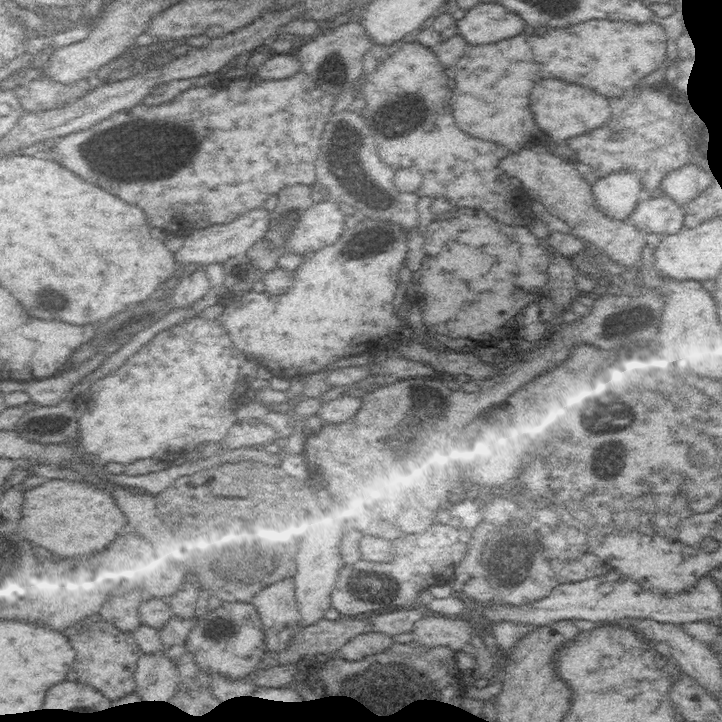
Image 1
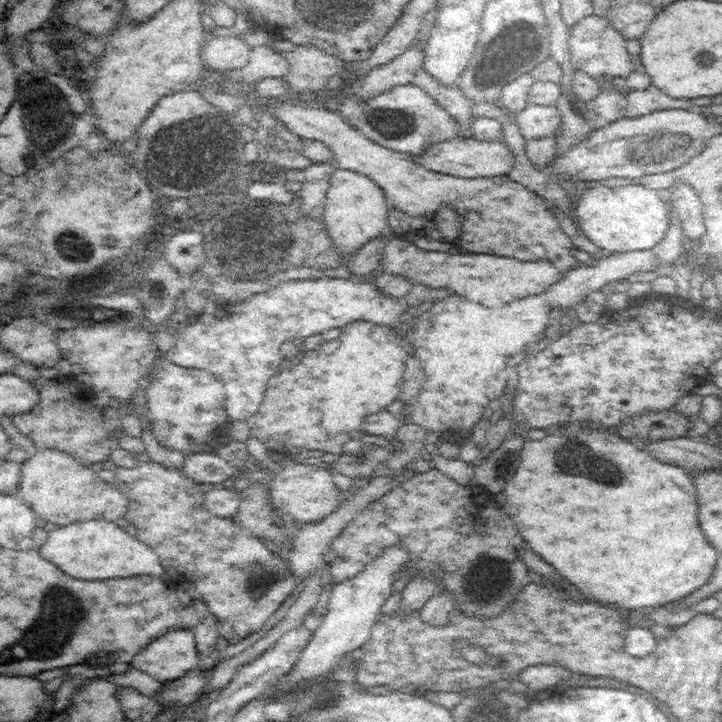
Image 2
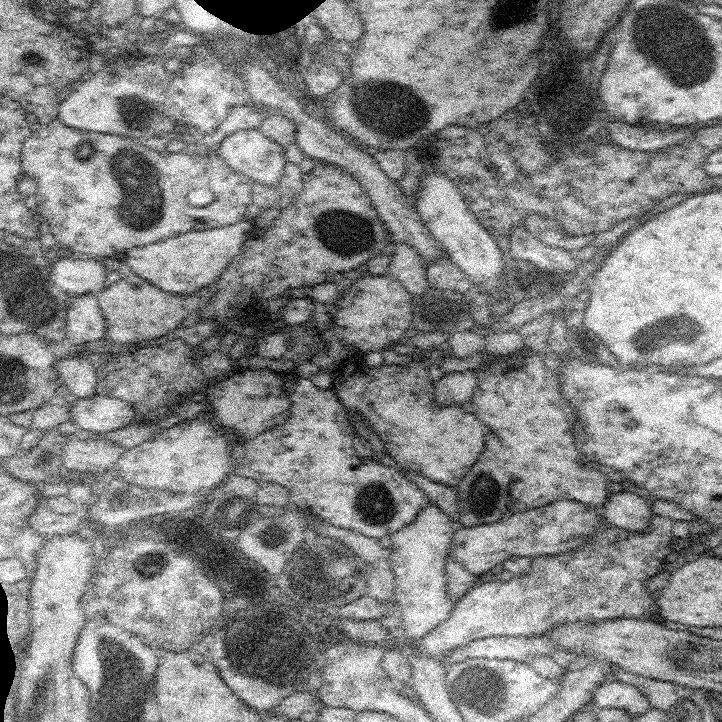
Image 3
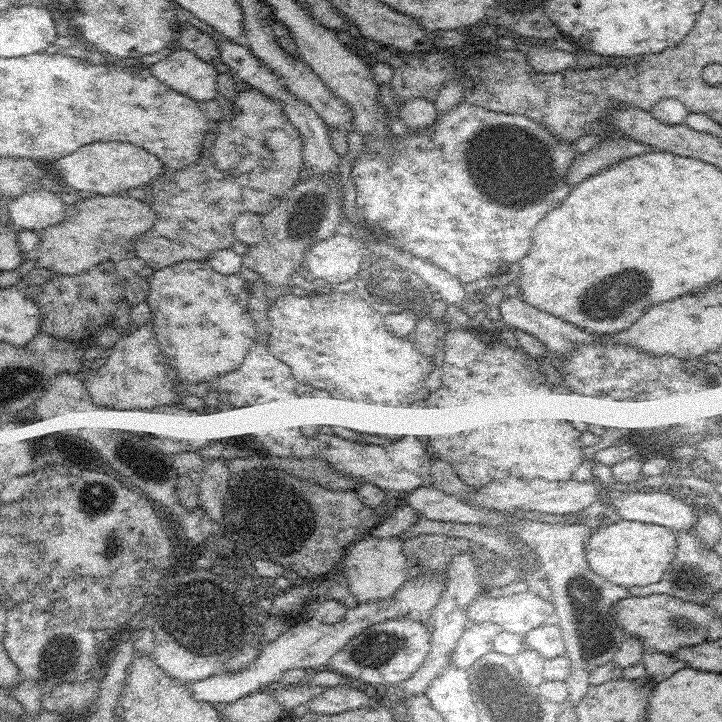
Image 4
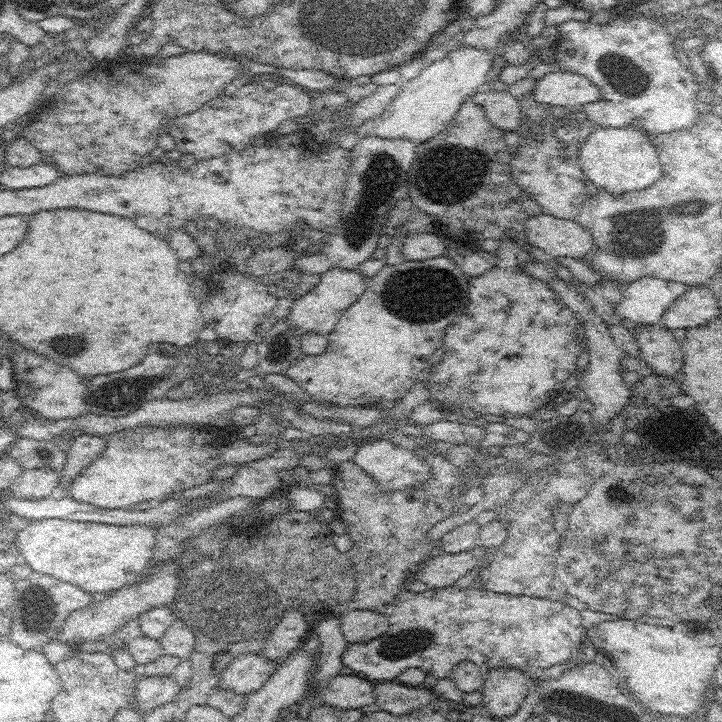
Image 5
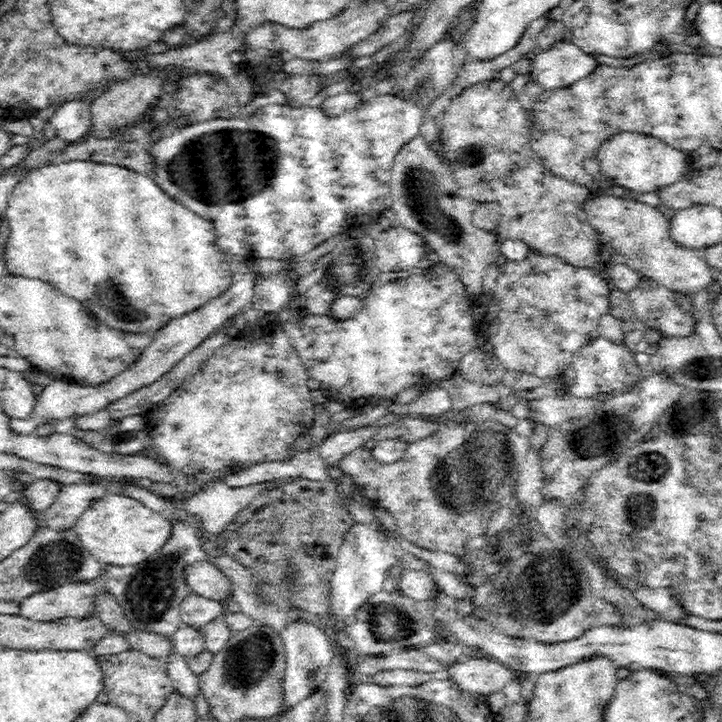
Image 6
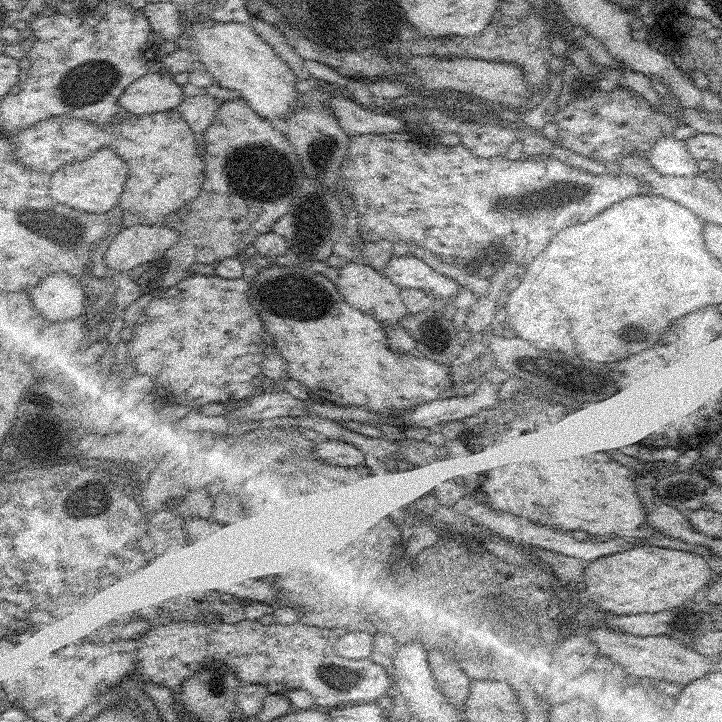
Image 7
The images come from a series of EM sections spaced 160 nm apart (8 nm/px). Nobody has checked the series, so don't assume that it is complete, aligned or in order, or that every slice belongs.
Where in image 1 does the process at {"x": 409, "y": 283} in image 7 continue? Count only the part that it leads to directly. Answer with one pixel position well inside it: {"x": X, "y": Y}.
{"x": 202, "y": 246}

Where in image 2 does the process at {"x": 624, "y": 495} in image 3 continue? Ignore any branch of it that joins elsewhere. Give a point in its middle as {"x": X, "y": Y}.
{"x": 577, "y": 283}

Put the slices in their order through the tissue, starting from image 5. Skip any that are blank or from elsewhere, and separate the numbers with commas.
5, 7, 1, 6, 4, 2, 3

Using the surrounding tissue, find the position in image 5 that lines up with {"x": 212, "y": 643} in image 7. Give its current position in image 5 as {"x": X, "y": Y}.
{"x": 504, "y": 616}

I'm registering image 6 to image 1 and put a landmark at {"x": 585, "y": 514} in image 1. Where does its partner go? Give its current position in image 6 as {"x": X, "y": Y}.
{"x": 624, "y": 563}

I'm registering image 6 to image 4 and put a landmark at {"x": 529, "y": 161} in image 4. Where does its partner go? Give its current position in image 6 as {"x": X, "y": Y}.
{"x": 209, "y": 158}

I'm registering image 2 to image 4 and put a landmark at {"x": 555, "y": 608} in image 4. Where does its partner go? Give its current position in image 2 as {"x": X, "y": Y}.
{"x": 539, "y": 159}

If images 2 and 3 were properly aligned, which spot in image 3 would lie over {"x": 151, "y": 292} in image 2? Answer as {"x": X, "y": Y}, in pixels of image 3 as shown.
{"x": 226, "y": 514}

